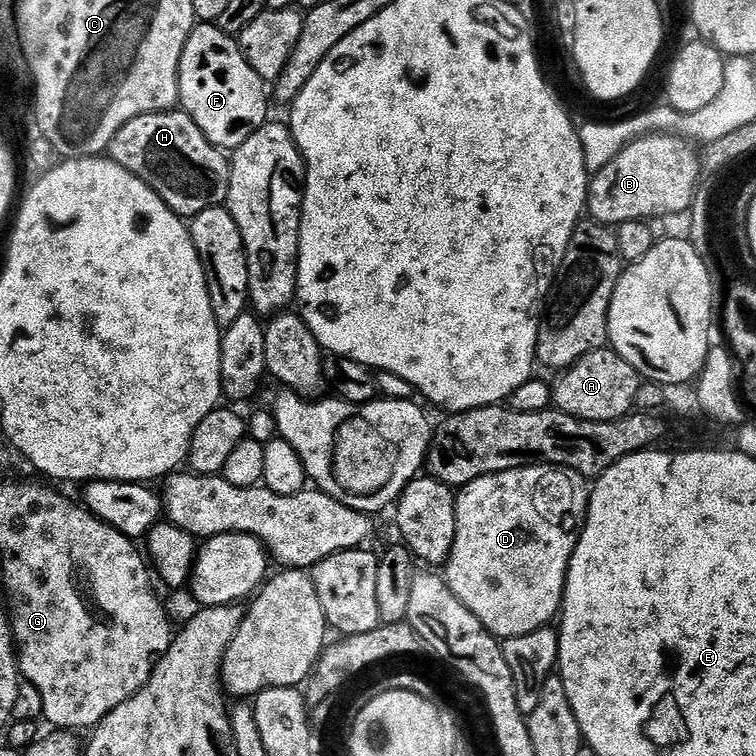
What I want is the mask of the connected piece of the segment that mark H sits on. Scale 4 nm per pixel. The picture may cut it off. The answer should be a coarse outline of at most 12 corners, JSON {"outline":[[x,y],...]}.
{"outline":[[183,110],[136,116],[107,155],[191,218],[225,153]]}

